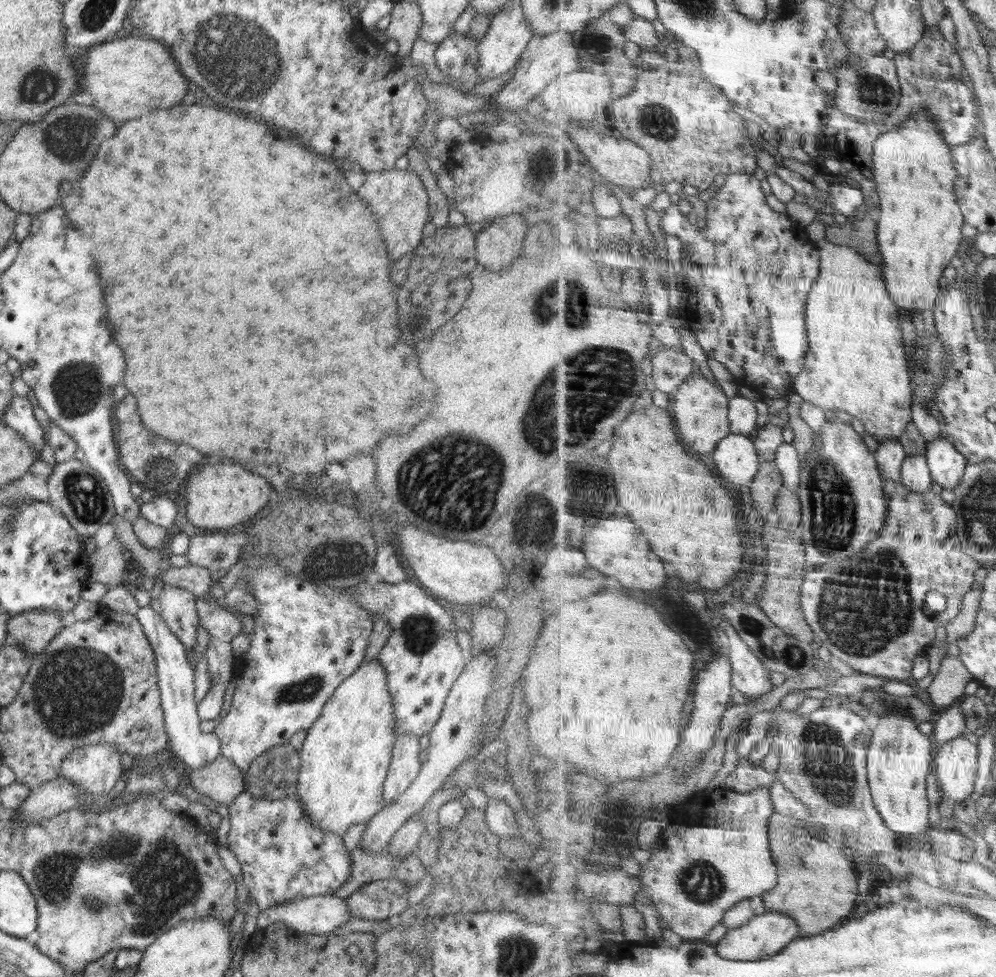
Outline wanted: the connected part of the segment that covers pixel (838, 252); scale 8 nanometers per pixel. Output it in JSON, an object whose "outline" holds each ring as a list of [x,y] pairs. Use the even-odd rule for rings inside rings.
{"outline":[[[820,239],[821,275],[810,293],[807,323],[811,347],[805,370],[798,377],[794,392],[812,404],[832,411],[846,411],[860,419],[866,431],[878,441],[898,439],[914,420],[915,382],[908,366],[899,306],[889,291],[883,270],[864,258],[858,249]]]}

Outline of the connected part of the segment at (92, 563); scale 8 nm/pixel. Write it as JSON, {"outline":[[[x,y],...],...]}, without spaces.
{"outline":[[[115,536],[108,544],[98,548],[89,559],[88,578],[108,588],[127,583],[124,564],[128,558],[122,544]]]}

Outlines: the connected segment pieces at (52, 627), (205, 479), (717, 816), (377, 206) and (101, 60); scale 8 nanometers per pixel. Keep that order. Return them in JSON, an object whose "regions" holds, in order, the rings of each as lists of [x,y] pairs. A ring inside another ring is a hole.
{"regions":[[[[30,610],[21,614],[10,614],[6,630],[9,641],[34,658],[50,645],[63,627],[60,613],[54,610]]],[[[212,464],[200,468],[196,474],[188,478],[186,488],[186,518],[192,522],[194,528],[232,528],[236,524],[248,522],[254,518],[260,510],[260,515],[269,508],[270,486],[262,476],[256,476],[242,466],[234,464]],[[208,496],[208,498],[206,498]]],[[[760,787],[750,792],[730,790],[724,792],[724,798],[716,804],[714,800],[704,803],[696,813],[695,820],[674,824],[670,828],[670,844],[660,846],[651,859],[642,865],[642,892],[652,898],[657,916],[663,916],[664,922],[673,932],[681,935],[683,941],[705,940],[726,918],[727,912],[743,900],[763,896],[778,886],[778,866],[770,850],[770,823],[777,812],[773,794],[769,787]]],[[[397,168],[366,172],[366,181],[357,191],[362,200],[370,204],[377,216],[380,232],[390,252],[390,260],[398,260],[414,252],[421,243],[422,230],[429,222],[429,196],[419,176],[413,171]]],[[[146,36],[110,40],[99,44],[96,48],[88,49],[82,88],[90,96],[94,96],[94,106],[102,110],[110,120],[124,122],[132,118],[140,118],[152,110],[172,108],[180,104],[180,98],[188,92],[184,84],[186,78],[180,72],[168,54],[169,50],[162,43]],[[166,92],[166,102],[164,102]]]]}

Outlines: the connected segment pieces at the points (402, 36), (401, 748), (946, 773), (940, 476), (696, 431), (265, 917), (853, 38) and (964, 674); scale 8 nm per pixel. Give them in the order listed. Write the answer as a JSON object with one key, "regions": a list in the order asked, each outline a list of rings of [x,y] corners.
{"regions":[[[[401,2],[393,5],[390,24],[383,30],[388,39],[396,40],[399,49],[396,55],[410,56],[412,45],[419,36],[421,10],[416,2]]],[[[404,734],[395,738],[391,763],[383,784],[383,801],[385,805],[394,802],[418,776],[420,763],[419,738]]],[[[954,738],[936,754],[938,784],[950,803],[969,799],[976,788],[978,746],[964,738]]],[[[944,435],[929,443],[927,459],[931,466],[933,480],[942,488],[955,490],[966,474],[969,460],[958,447]]],[[[702,373],[692,375],[674,394],[672,410],[678,420],[679,431],[690,451],[702,458],[710,458],[718,445],[733,433],[728,394]]],[[[336,895],[305,896],[299,900],[287,900],[278,906],[260,911],[257,916],[257,928],[263,929],[268,924],[280,921],[299,933],[328,936],[346,924],[350,917],[352,916],[350,916],[346,901],[343,898],[338,898]]],[[[851,6],[841,17],[841,32],[849,42],[851,54],[868,56],[870,52],[882,52],[888,48],[873,12]]],[[[946,656],[941,669],[927,691],[936,704],[938,712],[963,702],[966,698],[966,686],[976,680],[960,656]]]]}

